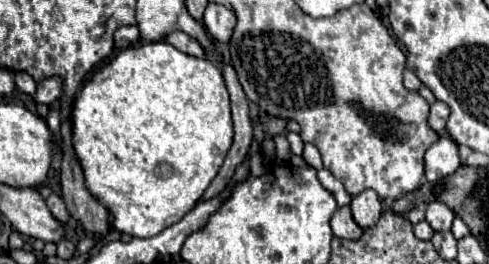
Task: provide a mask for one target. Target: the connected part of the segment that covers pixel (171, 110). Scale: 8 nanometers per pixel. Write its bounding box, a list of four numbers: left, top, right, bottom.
[72,41,234,237]

